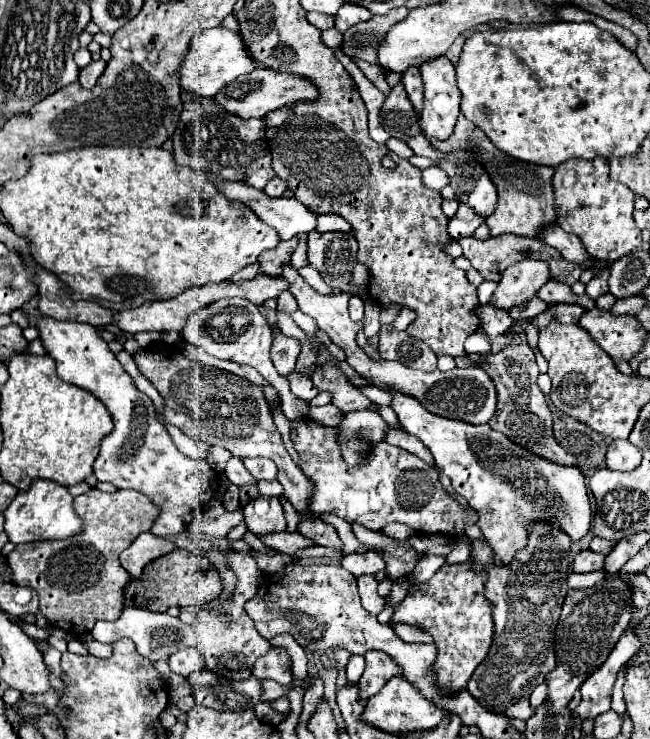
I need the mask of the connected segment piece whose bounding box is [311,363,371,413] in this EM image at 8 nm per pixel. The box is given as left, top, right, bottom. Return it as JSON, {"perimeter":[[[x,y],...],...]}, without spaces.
{"perimeter":[[[335,363],[315,367],[311,379],[319,391],[331,393],[331,403],[343,413],[369,409],[371,405],[371,401],[347,379],[347,375]]]}

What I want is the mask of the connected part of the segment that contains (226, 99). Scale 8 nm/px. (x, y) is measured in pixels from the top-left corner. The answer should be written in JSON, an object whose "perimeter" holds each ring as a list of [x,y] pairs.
{"perimeter":[[[255,69],[231,85],[225,85],[217,95],[215,101],[231,115],[241,119],[263,119],[269,111],[275,111],[283,105],[293,105],[297,101],[313,101],[317,99],[317,89],[307,79],[291,75],[291,73],[277,73],[271,69]]]}

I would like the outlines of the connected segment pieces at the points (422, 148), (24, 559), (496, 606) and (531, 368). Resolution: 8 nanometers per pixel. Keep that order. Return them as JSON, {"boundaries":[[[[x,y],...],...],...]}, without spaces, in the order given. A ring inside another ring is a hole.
{"boundaries":[[[[415,135],[415,137],[405,137],[403,139],[411,149],[413,149],[413,153],[415,155],[425,155],[425,157],[429,157],[429,159],[433,159],[433,161],[437,161],[437,157],[441,157],[443,153],[441,151],[435,151],[429,143],[427,143],[427,139],[425,139],[425,135]]],[[[89,489],[73,499],[73,509],[83,519],[79,535],[61,541],[17,545],[9,553],[7,563],[13,571],[13,583],[37,591],[39,611],[53,627],[69,635],[83,635],[89,633],[99,619],[115,621],[121,615],[123,589],[131,577],[121,567],[119,553],[151,529],[159,509],[145,495],[131,489],[115,493]]],[[[549,523],[537,525],[529,535],[529,545],[519,551],[511,563],[511,567],[495,567],[493,565],[493,549],[487,543],[471,541],[473,545],[473,563],[477,569],[487,571],[489,579],[485,583],[485,597],[491,601],[493,607],[493,623],[495,623],[495,635],[491,649],[479,669],[475,669],[473,677],[469,679],[467,691],[483,703],[485,709],[491,713],[499,713],[505,717],[527,721],[533,715],[533,707],[529,705],[529,697],[533,689],[545,681],[545,675],[555,669],[555,625],[559,621],[559,609],[563,605],[565,593],[567,593],[567,575],[569,575],[569,549],[571,539],[563,531],[551,527]]],[[[523,341],[519,345],[507,347],[505,357],[487,353],[479,361],[479,367],[491,377],[491,381],[495,381],[495,389],[497,389],[497,411],[495,411],[495,417],[489,421],[491,429],[501,431],[513,443],[549,461],[555,461],[561,465],[577,465],[577,461],[565,449],[561,449],[557,441],[553,439],[553,417],[541,389],[537,387],[539,367],[535,363],[535,353],[531,351],[531,347]]]]}

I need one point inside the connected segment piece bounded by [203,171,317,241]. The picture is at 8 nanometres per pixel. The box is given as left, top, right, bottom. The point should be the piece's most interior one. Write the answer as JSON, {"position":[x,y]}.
{"position":[288,217]}

